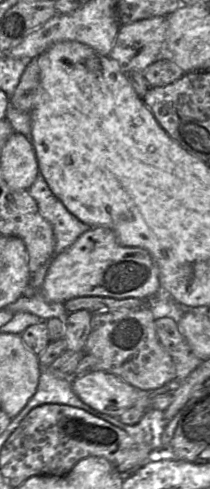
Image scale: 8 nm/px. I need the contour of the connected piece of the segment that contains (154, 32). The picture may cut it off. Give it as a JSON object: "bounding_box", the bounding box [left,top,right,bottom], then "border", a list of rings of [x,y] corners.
{"bounding_box":[108,16,167,72],"border":[[[167,16],[121,24],[108,56],[115,60],[124,72],[143,72],[158,60],[167,28]]]}

